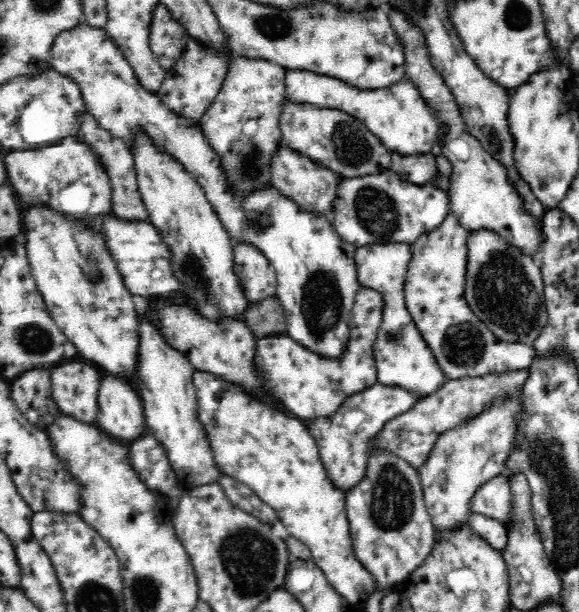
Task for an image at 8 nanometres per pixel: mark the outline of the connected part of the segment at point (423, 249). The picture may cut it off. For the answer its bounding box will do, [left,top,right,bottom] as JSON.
[404,205,535,380]

